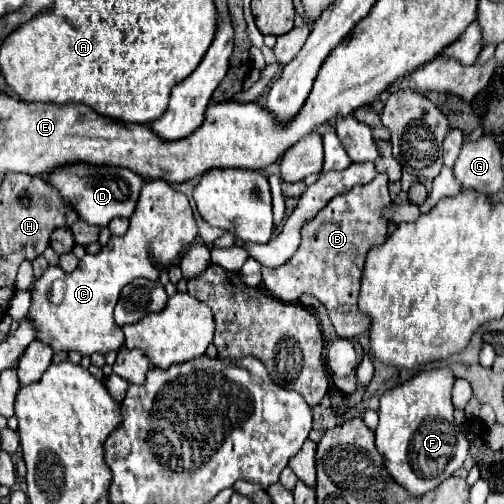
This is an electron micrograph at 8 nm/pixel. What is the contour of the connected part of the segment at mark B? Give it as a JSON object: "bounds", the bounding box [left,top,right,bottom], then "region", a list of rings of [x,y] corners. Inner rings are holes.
{"bounds":[262,174,392,338],"region":[[[376,174],[376,178],[364,186],[354,186],[350,192],[340,194],[336,198],[332,198],[312,220],[304,222],[302,230],[300,230],[300,246],[294,252],[294,256],[284,262],[278,268],[268,268],[262,266],[262,282],[268,288],[268,292],[280,300],[286,302],[296,302],[300,294],[312,294],[316,296],[328,310],[328,316],[336,328],[336,334],[340,338],[356,338],[360,334],[364,334],[368,330],[368,320],[364,318],[364,314],[358,312],[358,290],[360,290],[360,278],[362,278],[362,268],[364,268],[364,258],[366,258],[366,250],[372,246],[378,246],[386,240],[388,236],[388,226],[390,222],[384,218],[384,210],[388,210],[392,206],[390,194],[388,194],[388,178],[386,174]]]}

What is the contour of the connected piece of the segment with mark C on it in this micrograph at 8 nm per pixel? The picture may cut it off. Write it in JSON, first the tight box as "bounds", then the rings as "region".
{"bounds":[28,180,198,356],"region":[[[150,180],[150,184],[144,184],[140,192],[140,202],[136,206],[136,212],[130,218],[130,226],[124,236],[110,236],[108,244],[98,254],[86,254],[80,260],[78,268],[70,274],[62,272],[58,266],[48,266],[42,278],[36,280],[28,316],[32,316],[38,326],[38,340],[48,344],[54,352],[76,350],[82,356],[90,356],[94,352],[106,354],[110,350],[120,350],[124,346],[124,334],[112,318],[120,290],[126,284],[130,284],[134,278],[158,280],[160,272],[168,270],[196,242],[196,238],[198,238],[198,226],[188,198],[182,192],[174,190],[164,180]]]}

